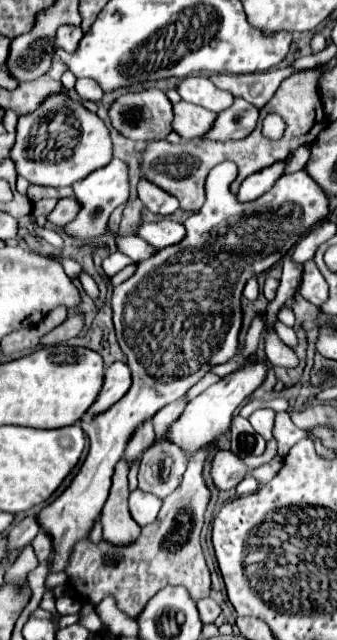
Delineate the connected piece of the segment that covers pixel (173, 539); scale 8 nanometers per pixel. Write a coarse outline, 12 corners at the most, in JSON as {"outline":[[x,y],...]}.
{"outline":[[189,454],[179,488],[125,546],[79,540],[75,596],[129,618],[165,586],[207,598],[199,534],[211,492]]}

